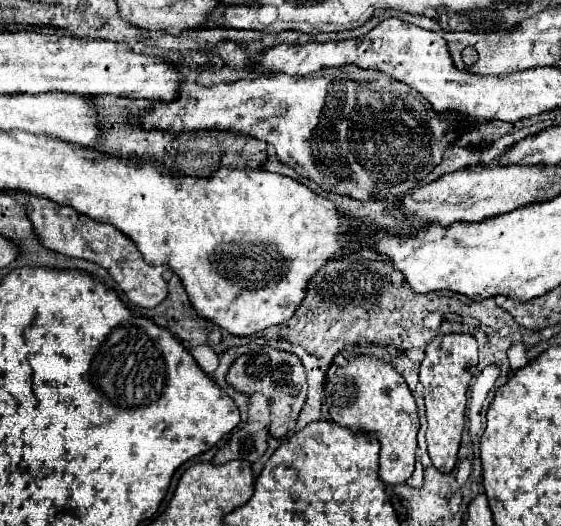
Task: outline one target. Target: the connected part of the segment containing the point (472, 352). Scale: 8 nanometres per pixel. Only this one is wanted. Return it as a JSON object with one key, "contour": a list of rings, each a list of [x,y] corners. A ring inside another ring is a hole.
{"contour":[[[448,333],[436,335],[426,345],[426,357],[420,363],[420,383],[424,385],[426,401],[426,441],[430,459],[438,471],[450,473],[458,459],[458,447],[464,431],[464,413],[466,413],[466,391],[474,369],[478,365],[478,345],[472,335],[466,333]]]}

